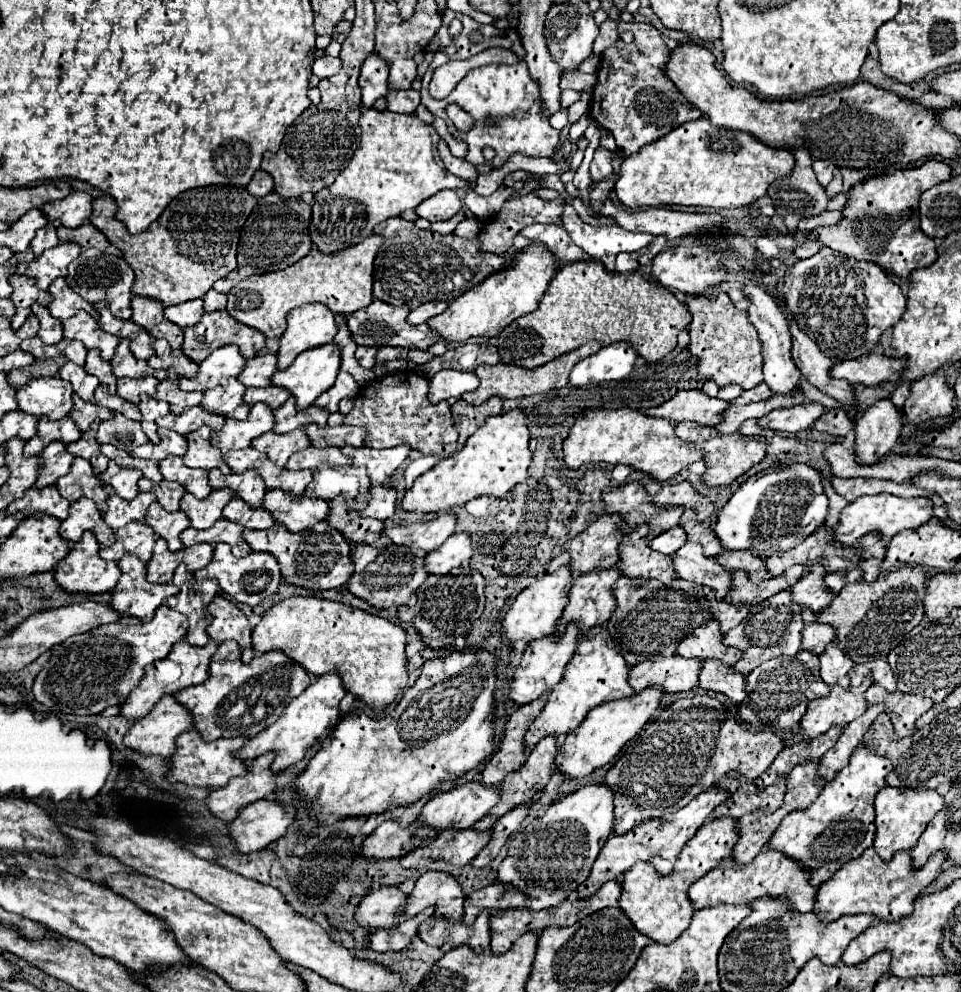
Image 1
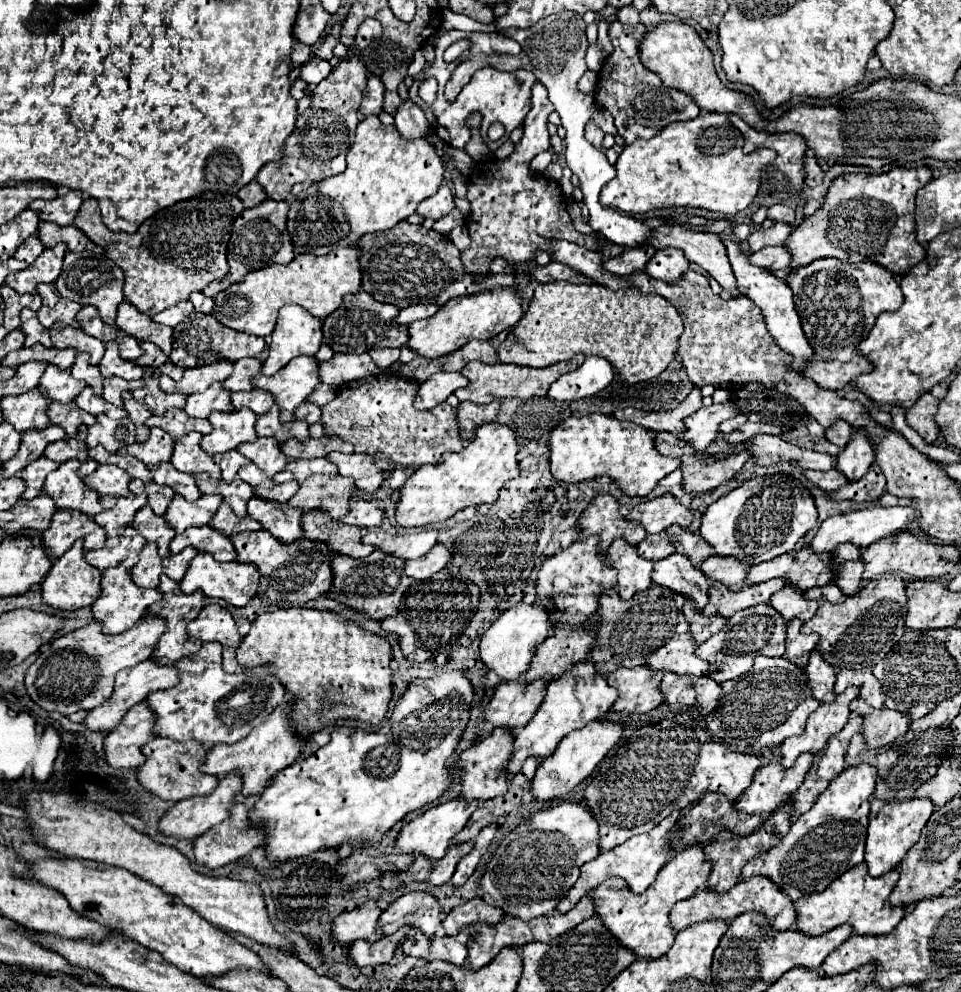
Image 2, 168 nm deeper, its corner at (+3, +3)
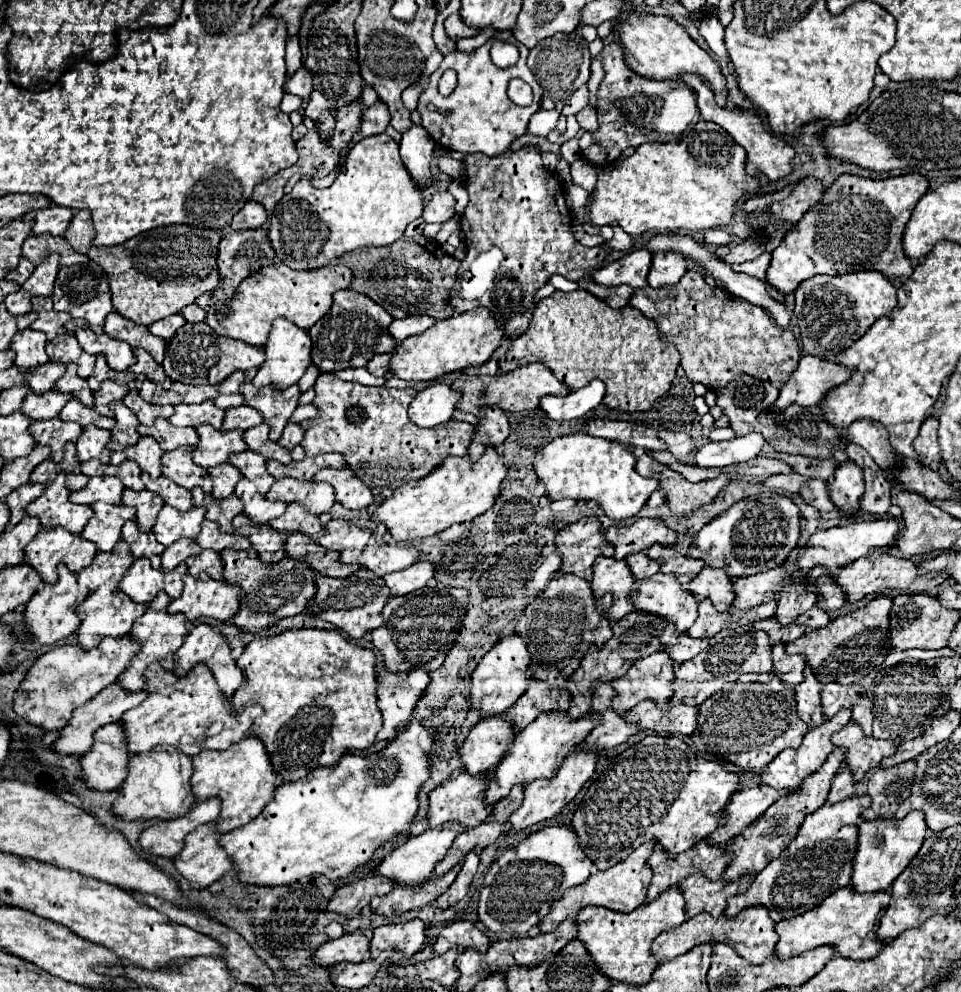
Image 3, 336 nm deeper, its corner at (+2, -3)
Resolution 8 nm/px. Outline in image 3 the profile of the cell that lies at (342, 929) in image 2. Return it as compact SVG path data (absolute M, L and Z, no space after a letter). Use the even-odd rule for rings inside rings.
M357 930L351 934L343 934L335 940L327 940L313 952L313 962L319 966L335 966L343 960L349 962L361 962L371 958L369 952L369 938Z

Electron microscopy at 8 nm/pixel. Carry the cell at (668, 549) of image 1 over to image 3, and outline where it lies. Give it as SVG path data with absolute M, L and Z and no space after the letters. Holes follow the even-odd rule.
M645 552L631 554L631 556L627 556L627 560L629 560L631 572L635 572L637 580L643 580L643 578L653 576L655 572L659 572L659 562L657 560L653 562L653 558L649 558Z

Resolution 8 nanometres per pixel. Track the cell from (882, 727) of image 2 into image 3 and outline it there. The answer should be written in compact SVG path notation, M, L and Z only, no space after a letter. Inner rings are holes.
M849 720L849 724L845 724L839 732L835 732L835 736L831 736L831 742L835 746L847 748L845 760L857 780L863 778L863 774L869 768L879 766L881 758L891 756L897 750L897 742L893 740L879 740L873 736L865 736L863 728L855 720Z

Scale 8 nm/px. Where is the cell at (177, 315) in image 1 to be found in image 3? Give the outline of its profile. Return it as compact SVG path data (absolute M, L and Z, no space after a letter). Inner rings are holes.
M173 314L173 316L167 316L167 318L163 318L163 320L157 320L155 324L149 326L149 330L151 330L155 336L159 336L159 338L169 340L169 338L175 334L175 330L181 328L183 324L185 324L185 318L179 316L179 314Z

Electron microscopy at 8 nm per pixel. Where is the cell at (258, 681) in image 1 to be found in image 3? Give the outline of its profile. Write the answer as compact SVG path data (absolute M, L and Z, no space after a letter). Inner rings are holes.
M155 662L145 670L145 676L149 698L145 698L137 708L127 710L121 718L133 754L147 752L159 744L177 746L189 756L195 756L201 750L227 750L247 738L255 718L265 712L259 704L247 704L241 708L241 714L235 714L229 698L223 696L213 672L205 664L197 664L185 676L177 676Z

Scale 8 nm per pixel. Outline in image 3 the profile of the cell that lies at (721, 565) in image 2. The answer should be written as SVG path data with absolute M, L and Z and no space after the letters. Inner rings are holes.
M703 568L689 584L685 584L689 592L695 592L699 600L711 598L713 606L719 612L725 612L733 602L735 602L735 592L733 592L733 582L727 576L727 572L719 568Z

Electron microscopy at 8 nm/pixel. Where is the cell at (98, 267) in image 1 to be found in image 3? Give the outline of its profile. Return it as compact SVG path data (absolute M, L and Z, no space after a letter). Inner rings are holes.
M91 260L85 264L61 266L57 280L55 280L55 290L53 290L53 308L69 312L73 318L85 318L89 328L95 334L103 334L105 318L107 318L107 314L113 312L109 276L103 272L103 268L99 264L95 264Z

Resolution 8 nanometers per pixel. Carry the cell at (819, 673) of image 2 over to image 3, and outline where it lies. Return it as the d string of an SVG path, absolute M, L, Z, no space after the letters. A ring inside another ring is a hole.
M805 668L805 680L795 686L797 694L797 712L801 720L805 720L811 728L825 722L823 706L821 706L821 688L823 684L815 678L811 668Z

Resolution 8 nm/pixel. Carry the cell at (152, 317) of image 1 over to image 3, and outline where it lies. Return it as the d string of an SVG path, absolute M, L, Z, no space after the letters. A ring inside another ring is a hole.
M111 312L107 316L107 320L105 320L105 334L109 334L115 340L127 342L131 348L147 350L157 360L157 364L161 364L163 358L165 358L167 342L163 338L153 336L147 326L139 326L139 324L127 320L125 316L117 314L117 312Z

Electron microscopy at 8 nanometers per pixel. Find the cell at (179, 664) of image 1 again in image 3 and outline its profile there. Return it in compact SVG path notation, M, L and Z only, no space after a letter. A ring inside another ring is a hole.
M109 684L107 688L103 688L103 692L99 692L99 696L95 696L95 700L91 700L91 704L85 704L83 708L77 708L75 710L75 716L69 720L69 724L61 730L61 736L59 740L55 740L53 748L59 752L59 754L85 754L87 748L93 746L93 736L99 728L103 728L105 724L111 724L111 722L119 722L121 716L135 708L137 704L143 702L143 698L147 698L149 694L145 690L139 690L139 692L131 692L131 690L125 690L121 684Z

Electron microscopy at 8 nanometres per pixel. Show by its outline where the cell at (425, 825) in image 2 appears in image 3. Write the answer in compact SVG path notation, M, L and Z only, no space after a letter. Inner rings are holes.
M453 822L447 830L435 830L435 828L427 828L423 834L419 836L411 836L405 844L397 846L379 866L377 866L377 872L389 880L395 880L399 884L421 884L421 882L427 882L431 876L433 876L433 870L435 870L435 864L443 860L443 856L447 854L449 846L453 844L453 840L465 830L463 824L459 822Z

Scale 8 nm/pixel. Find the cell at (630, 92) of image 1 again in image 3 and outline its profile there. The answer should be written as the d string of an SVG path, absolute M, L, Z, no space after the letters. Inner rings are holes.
M611 42L603 48L603 52L599 54L603 68L605 68L605 78L599 86L599 102L597 102L597 116L599 116L599 132L593 134L593 144L589 150L583 150L585 160L589 160L591 164L613 164L619 154L625 148L637 148L645 142L669 142L669 140L677 140L681 136L683 130L687 130L692 124L695 125L701 120L699 111L697 110L697 100L693 90L683 82L683 80L661 80L661 84L657 84L655 80L643 78L639 74L635 74L623 60L623 46L619 42Z

